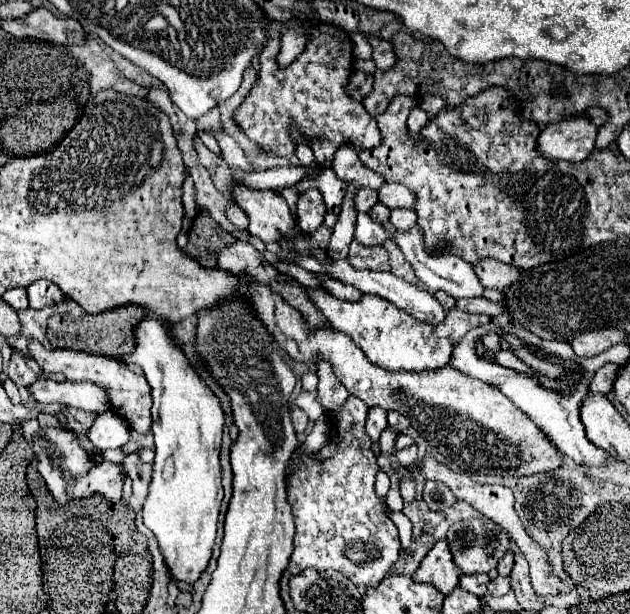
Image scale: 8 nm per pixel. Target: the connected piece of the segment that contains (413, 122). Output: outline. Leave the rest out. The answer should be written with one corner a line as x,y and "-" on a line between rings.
418,105
410,111
410,117
408,117
408,129
410,129
410,137
412,139
416,139
418,137
418,133
420,133
420,129
424,127
428,123
428,115
426,115
426,111
422,111

